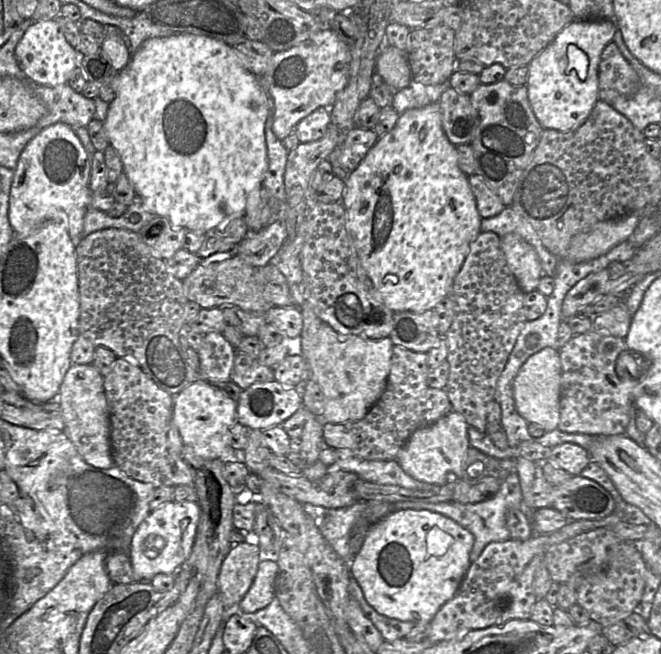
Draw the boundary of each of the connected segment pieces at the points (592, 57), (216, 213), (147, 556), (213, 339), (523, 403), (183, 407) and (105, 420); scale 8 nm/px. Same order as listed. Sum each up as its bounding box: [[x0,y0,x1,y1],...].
[[526,19,617,132],[104,34,268,234],[127,501,201,582],[197,332,236,381],[513,347,561,432],[171,379,241,460],[58,364,115,468]]

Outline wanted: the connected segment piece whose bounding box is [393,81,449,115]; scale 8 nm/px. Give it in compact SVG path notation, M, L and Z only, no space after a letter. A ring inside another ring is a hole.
M411 81L405 87L394 94L393 108L401 115L411 109L419 109L438 103L440 97L449 87L449 82L439 85L422 85Z

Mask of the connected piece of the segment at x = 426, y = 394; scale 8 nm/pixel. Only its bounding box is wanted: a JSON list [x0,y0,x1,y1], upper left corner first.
[324,345,452,460]

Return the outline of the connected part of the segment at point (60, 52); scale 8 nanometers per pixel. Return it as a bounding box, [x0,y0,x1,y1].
[15,19,79,87]

